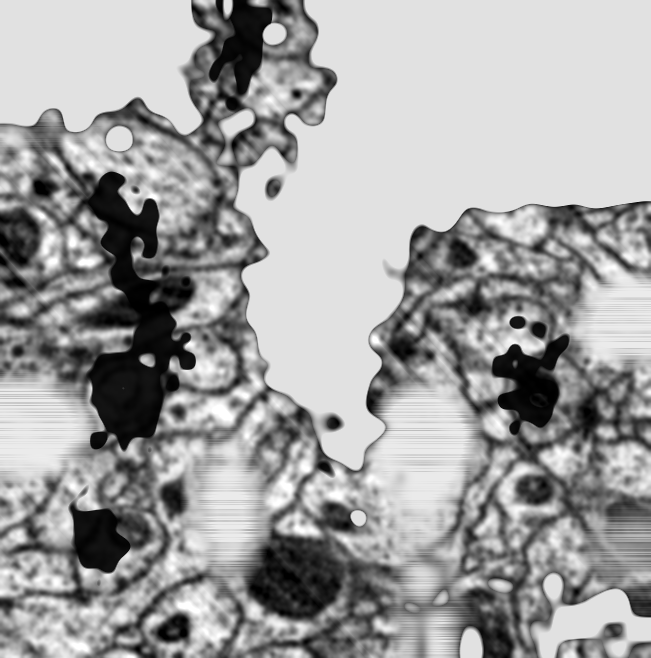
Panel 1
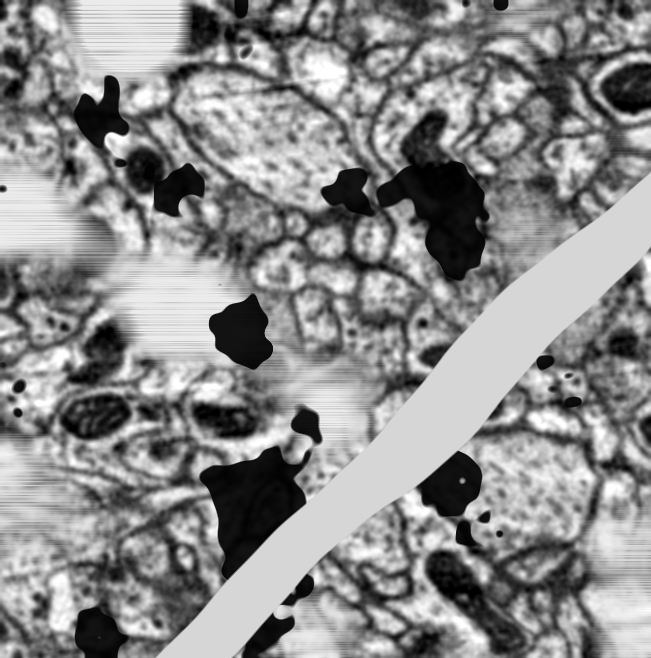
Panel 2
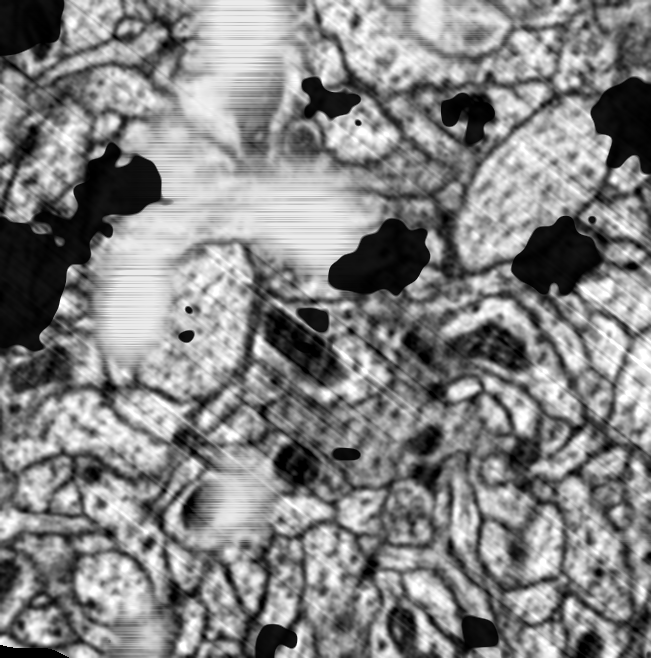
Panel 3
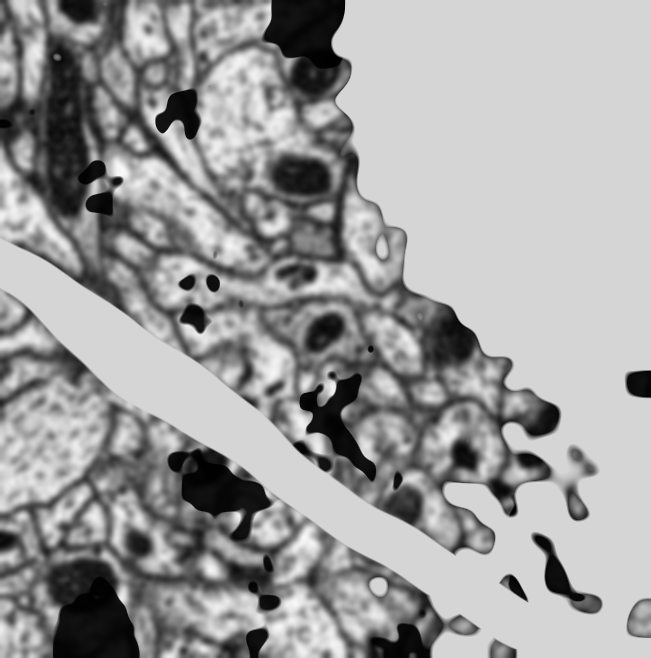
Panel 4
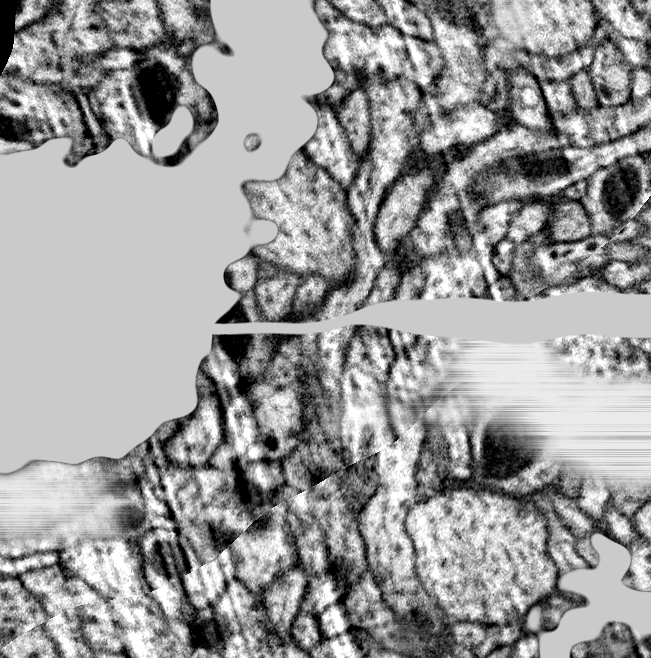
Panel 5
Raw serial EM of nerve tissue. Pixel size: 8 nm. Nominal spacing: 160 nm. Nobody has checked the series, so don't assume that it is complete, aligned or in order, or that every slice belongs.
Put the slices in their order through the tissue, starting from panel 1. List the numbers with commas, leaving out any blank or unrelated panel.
1, 4, 5, 3, 2

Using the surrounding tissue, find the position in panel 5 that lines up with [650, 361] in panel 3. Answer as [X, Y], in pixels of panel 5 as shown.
[453, 72]

